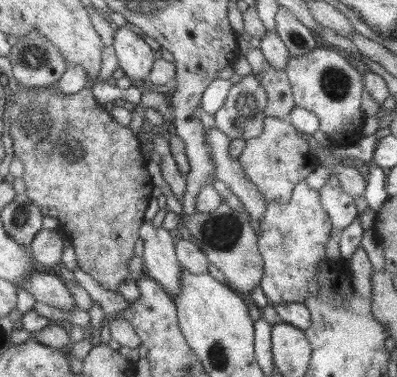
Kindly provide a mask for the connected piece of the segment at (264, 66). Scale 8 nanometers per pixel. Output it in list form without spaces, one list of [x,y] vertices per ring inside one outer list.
[[[250,46],[245,57],[252,67],[254,78],[266,91],[266,115],[283,120],[287,119],[295,102],[285,70],[272,67],[264,57],[262,50],[254,46]]]

